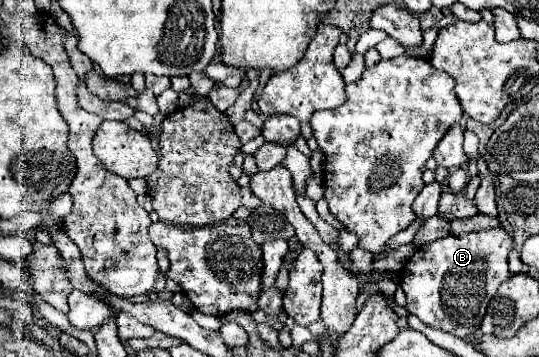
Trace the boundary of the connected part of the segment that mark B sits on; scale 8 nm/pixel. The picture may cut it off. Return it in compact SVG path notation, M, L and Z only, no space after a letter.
M492 228L484 232L472 232L462 236L446 236L440 240L434 240L430 244L420 246L406 262L406 266L400 272L400 286L406 294L406 310L410 314L416 314L426 326L438 328L442 332L448 332L458 338L468 338L480 330L484 312L492 296L496 294L498 286L510 278L508 270L508 252L514 248L512 238L502 228Z

